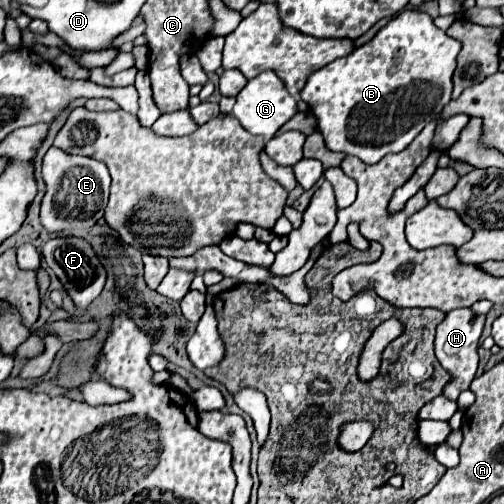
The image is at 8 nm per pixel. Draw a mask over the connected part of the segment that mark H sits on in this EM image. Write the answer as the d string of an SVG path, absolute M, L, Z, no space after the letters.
M456 309L446 313L446 319L436 327L436 339L434 339L434 353L440 365L452 373L452 381L444 387L444 395L452 401L458 399L458 395L470 387L476 369L478 369L478 339L484 329L486 315L474 313L472 309Z

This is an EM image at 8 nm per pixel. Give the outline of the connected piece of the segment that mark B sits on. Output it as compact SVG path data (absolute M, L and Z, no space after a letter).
M406 9L384 25L372 41L312 73L300 91L300 99L308 103L312 115L316 117L316 129L322 133L330 151L354 155L364 163L374 165L388 153L404 151L424 125L434 121L448 105L452 93L452 73L456 69L456 55L460 53L460 47L460 41L450 39L442 29L438 29L430 15Z

